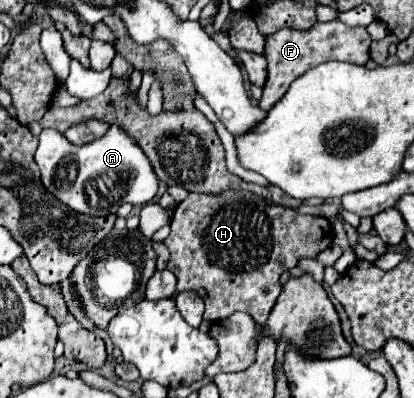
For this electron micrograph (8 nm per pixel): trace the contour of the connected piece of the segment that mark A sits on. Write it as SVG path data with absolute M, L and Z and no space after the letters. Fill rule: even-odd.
M109 127L109 131L83 147L73 145L63 133L53 129L43 129L39 135L39 147L35 151L35 161L41 171L43 187L55 195L61 203L69 209L83 213L83 215L107 215L115 213L121 203L143 205L149 203L157 195L157 175L151 169L149 159L145 153L129 139L129 135L119 127ZM97 177L105 181L107 191L101 191L97 185ZM63 183L69 185L63 185ZM101 201L107 201L107 207Z

